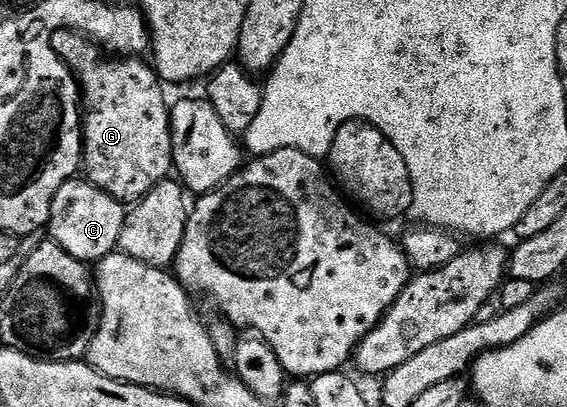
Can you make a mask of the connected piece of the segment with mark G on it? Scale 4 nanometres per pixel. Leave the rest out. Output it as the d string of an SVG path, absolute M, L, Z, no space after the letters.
M55 29L50 46L56 51L70 72L78 79L80 104L84 110L82 119L82 169L85 180L100 187L123 203L137 203L148 196L161 181L167 180L174 169L172 135L170 134L170 110L162 94L163 82L149 64L142 59L110 59L102 61L103 50L89 37L72 29Z

